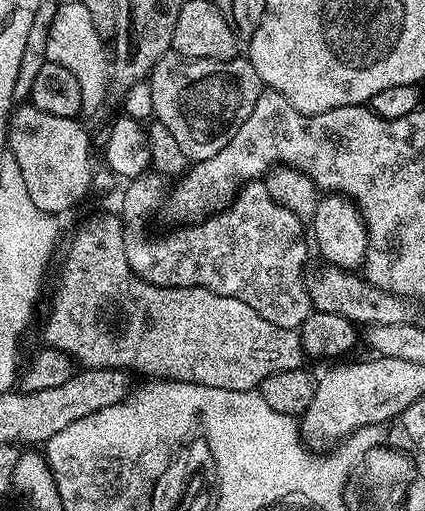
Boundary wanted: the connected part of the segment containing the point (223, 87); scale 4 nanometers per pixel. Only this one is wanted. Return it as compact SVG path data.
M168 51L151 69L151 108L154 120L169 127L173 139L192 162L198 163L217 155L225 143L249 119L253 103L257 103L261 82L250 60L236 55L231 61L189 59Z

